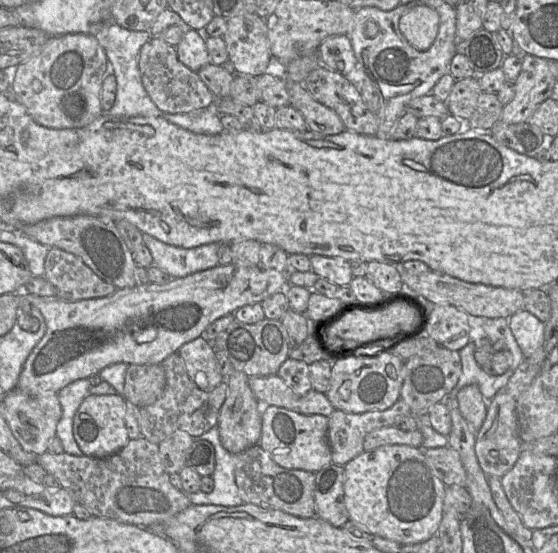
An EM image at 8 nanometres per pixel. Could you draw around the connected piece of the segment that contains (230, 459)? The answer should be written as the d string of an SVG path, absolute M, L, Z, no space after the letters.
M217 425L195 439L207 440L215 448L215 469L211 475L214 481L214 488L210 493L199 491L187 494L191 504L223 506L244 504L235 482L238 454L230 453L223 447Z

